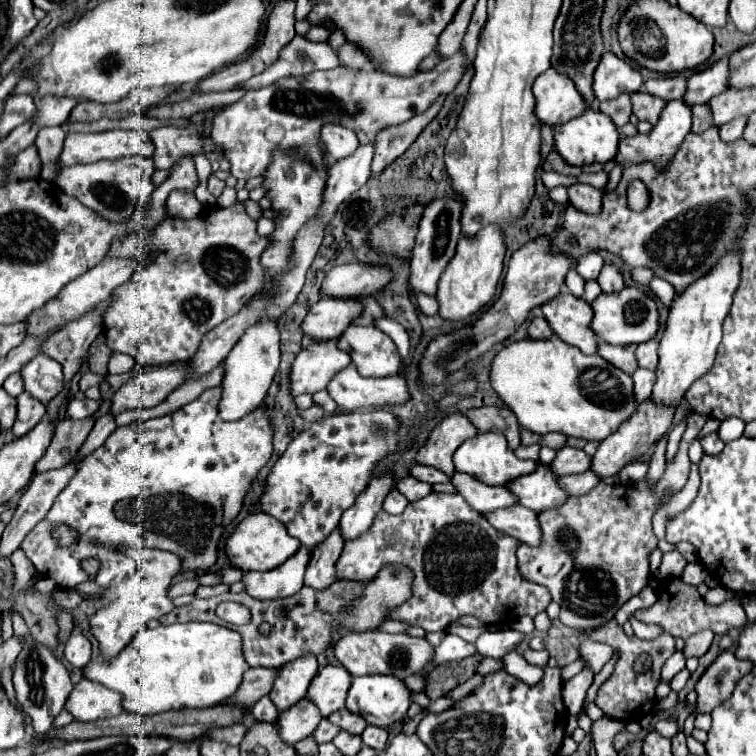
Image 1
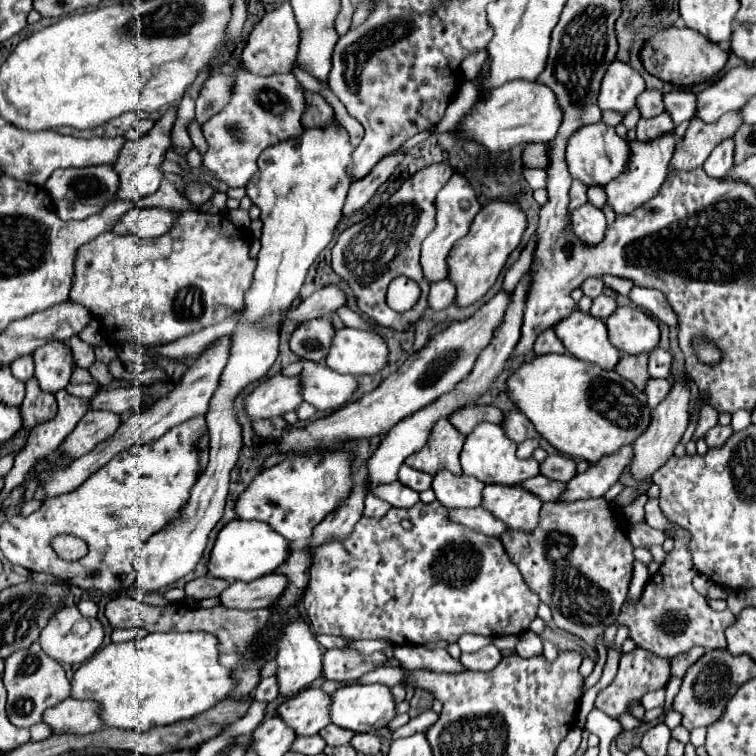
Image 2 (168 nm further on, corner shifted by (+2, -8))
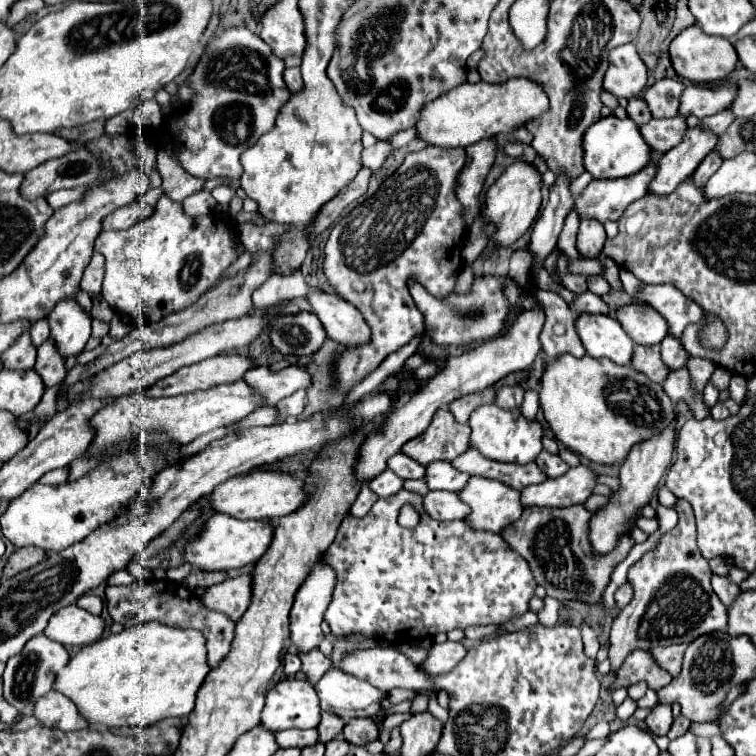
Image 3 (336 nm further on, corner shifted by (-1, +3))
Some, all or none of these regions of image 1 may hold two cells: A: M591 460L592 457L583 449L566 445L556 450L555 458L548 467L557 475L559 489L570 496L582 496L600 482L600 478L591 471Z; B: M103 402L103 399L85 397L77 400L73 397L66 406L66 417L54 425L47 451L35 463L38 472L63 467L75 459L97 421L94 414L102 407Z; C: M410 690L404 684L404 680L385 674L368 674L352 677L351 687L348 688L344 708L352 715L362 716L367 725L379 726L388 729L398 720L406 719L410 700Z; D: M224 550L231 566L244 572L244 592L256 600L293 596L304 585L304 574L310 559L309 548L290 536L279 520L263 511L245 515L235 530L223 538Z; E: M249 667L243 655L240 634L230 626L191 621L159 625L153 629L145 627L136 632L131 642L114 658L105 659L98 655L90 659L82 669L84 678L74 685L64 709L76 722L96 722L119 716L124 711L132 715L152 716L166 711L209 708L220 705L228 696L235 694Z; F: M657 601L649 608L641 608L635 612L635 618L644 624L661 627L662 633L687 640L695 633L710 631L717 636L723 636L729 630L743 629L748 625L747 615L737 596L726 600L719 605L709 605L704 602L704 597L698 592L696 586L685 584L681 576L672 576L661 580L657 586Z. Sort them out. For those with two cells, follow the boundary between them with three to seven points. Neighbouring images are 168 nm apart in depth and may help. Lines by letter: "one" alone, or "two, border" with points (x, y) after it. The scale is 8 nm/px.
A: two, border (590, 469), (574, 473), (558, 477)
B: two, border (93, 417), (88, 416), (80, 420), (66, 418)
C: one
D: two, border (301, 545), (292, 555), (272, 570), (250, 570), (244, 573)
E: two, border (83, 678), (101, 683), (115, 691), (120, 697), (120, 706), (124, 710)
F: one

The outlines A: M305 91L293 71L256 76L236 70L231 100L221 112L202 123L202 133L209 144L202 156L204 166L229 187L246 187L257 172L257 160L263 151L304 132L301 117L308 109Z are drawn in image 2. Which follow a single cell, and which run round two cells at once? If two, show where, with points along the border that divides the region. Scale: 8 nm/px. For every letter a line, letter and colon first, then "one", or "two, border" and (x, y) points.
A: one

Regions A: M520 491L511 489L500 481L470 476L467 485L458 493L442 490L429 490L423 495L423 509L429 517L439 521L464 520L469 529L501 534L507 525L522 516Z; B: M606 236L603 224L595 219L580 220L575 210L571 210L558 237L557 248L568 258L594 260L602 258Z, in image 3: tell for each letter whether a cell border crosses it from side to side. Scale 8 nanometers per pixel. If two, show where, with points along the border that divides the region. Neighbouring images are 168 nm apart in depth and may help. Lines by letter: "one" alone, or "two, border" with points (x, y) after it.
A: two, border (458, 493), (457, 496), (468, 508), (464, 519)
B: two, border (581, 220), (576, 231), (575, 243), (580, 257)

